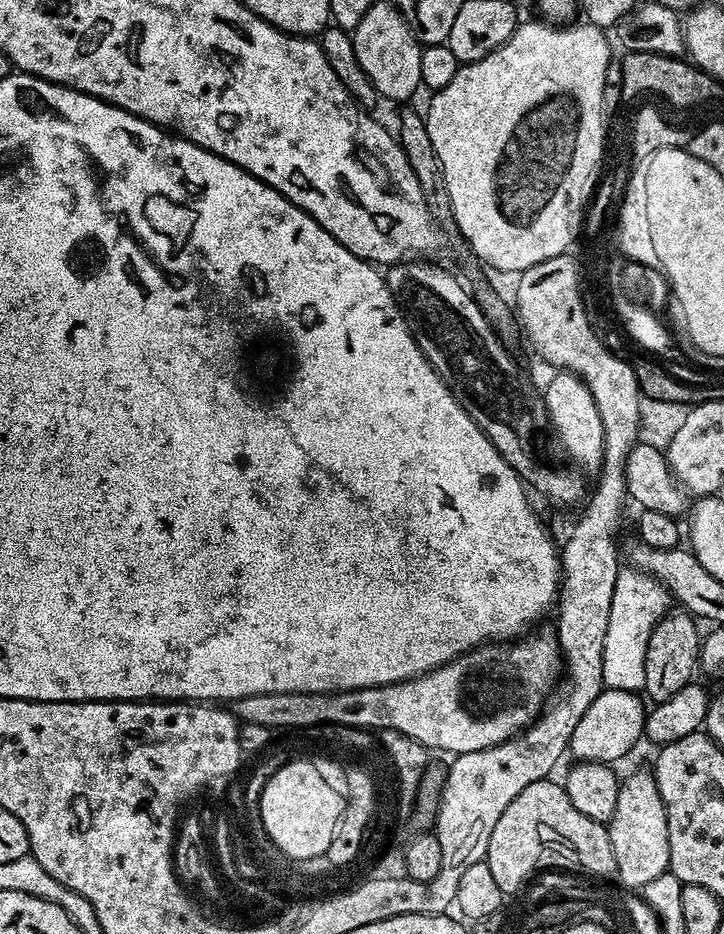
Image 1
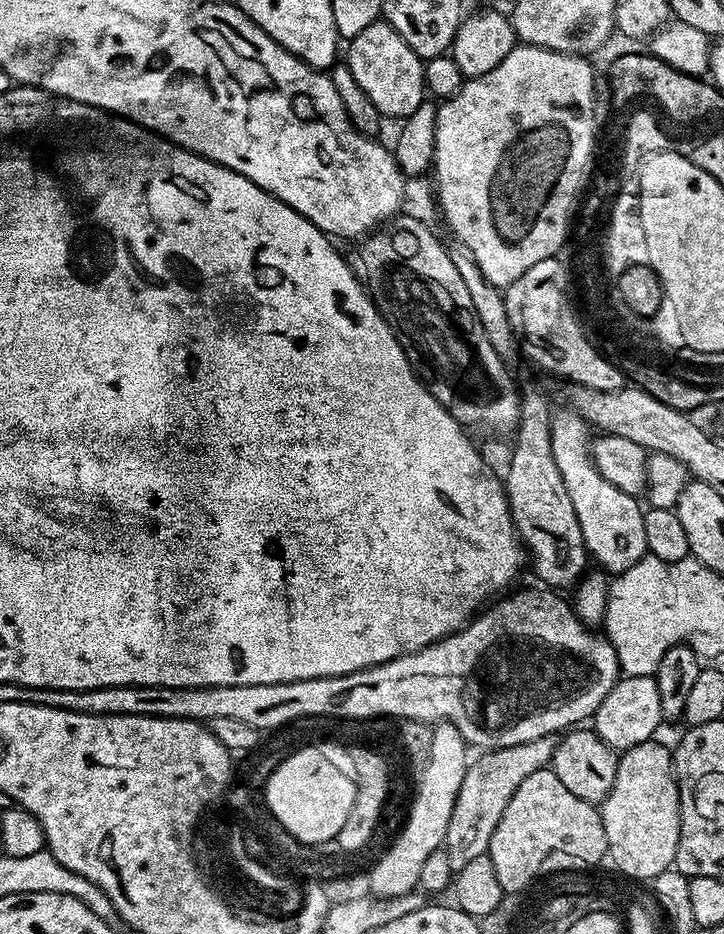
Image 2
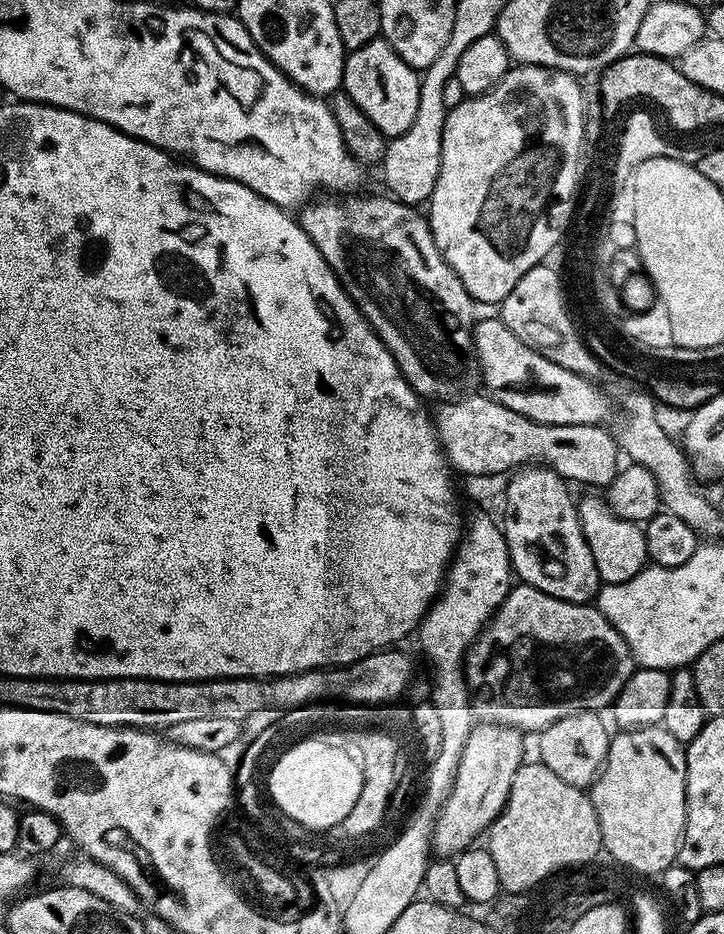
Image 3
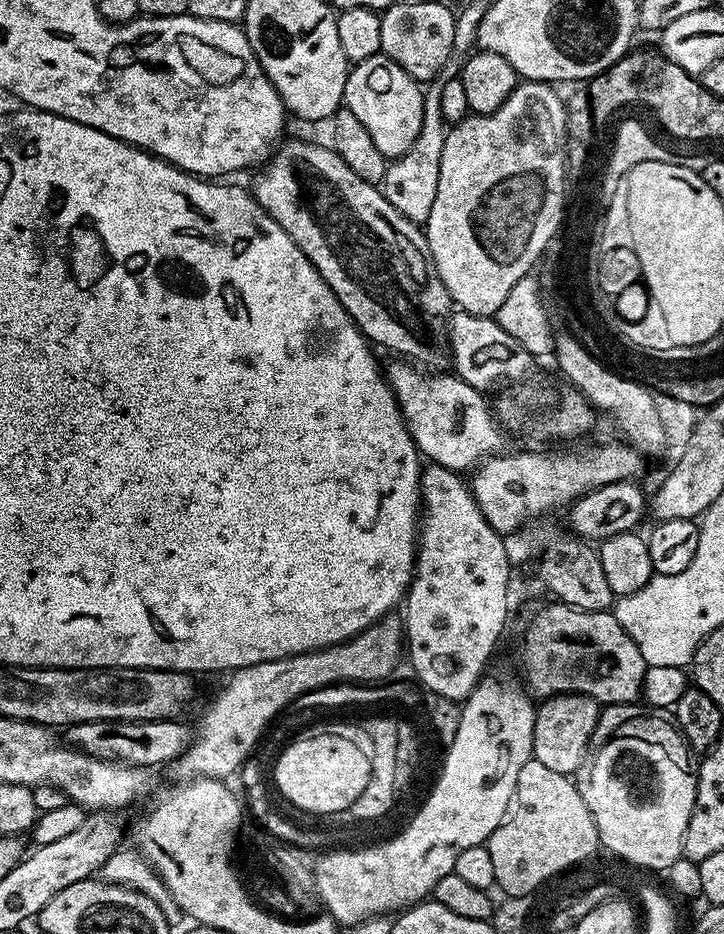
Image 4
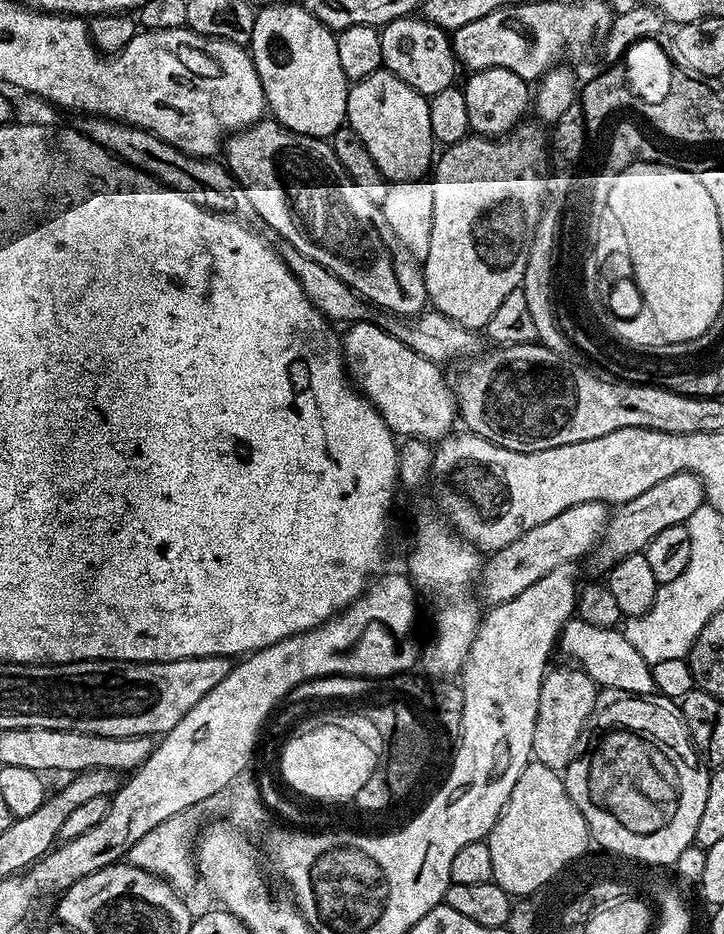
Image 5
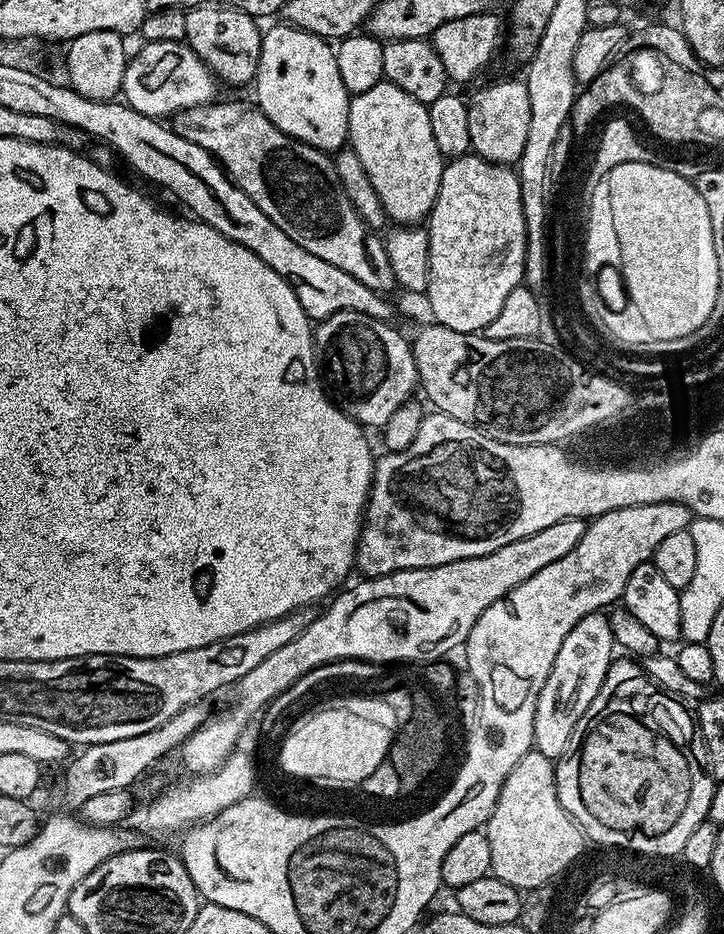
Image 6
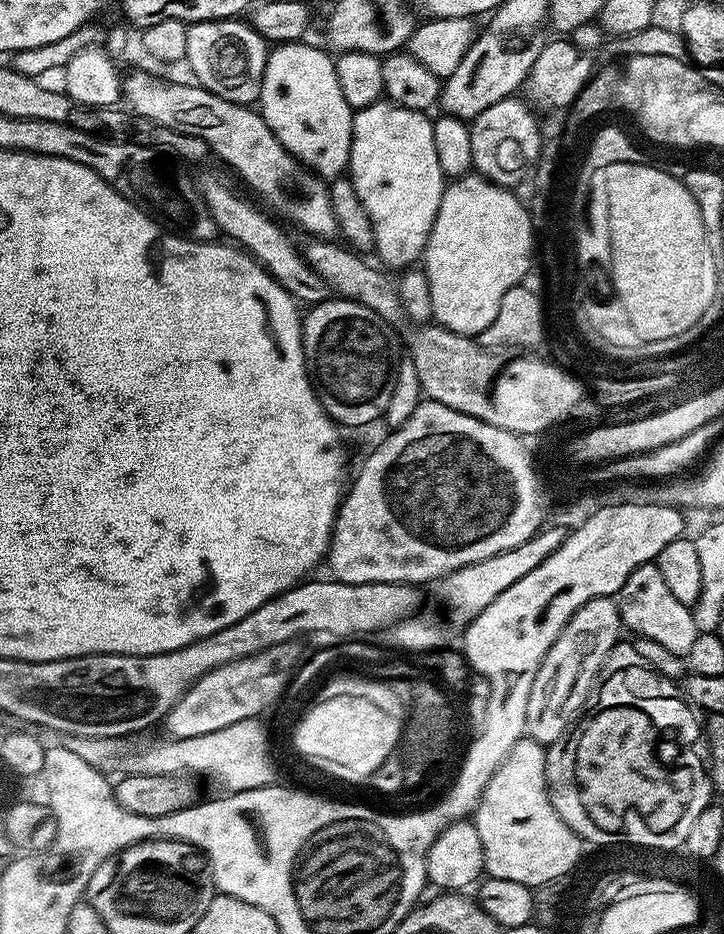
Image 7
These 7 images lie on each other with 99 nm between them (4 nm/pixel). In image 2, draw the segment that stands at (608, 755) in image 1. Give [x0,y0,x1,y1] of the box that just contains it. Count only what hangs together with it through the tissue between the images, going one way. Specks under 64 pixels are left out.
[594,676,664,753]

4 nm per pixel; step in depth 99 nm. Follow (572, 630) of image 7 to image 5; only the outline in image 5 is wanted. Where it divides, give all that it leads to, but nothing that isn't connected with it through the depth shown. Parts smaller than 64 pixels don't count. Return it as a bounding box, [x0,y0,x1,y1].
[532,667,598,773]

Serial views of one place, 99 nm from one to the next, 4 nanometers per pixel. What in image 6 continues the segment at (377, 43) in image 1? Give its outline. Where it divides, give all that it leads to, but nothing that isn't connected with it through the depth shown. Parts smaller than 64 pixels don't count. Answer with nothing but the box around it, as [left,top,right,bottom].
[348,80,446,226]

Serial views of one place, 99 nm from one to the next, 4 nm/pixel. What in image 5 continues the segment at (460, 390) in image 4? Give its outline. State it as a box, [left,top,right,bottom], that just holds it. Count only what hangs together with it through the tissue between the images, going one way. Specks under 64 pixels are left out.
[342,322,458,442]

